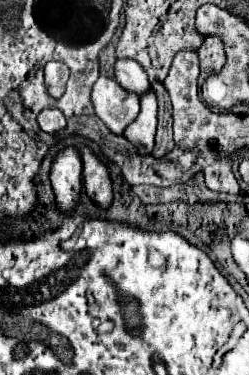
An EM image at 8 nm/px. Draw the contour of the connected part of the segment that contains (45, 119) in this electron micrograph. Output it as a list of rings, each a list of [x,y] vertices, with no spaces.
[[[56,107],[42,109],[42,113],[38,115],[38,123],[40,123],[42,131],[54,133],[54,131],[58,131],[58,129],[64,127],[64,123],[62,123],[62,111],[56,109]]]

